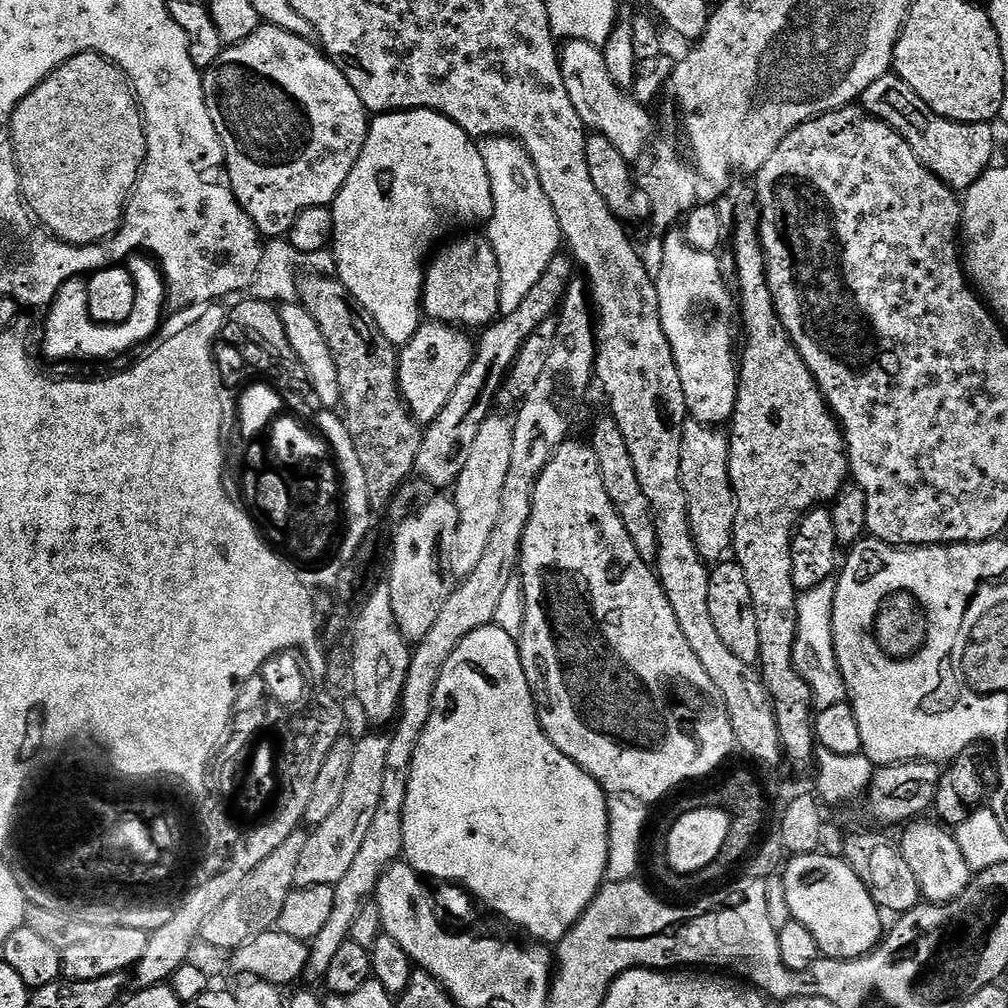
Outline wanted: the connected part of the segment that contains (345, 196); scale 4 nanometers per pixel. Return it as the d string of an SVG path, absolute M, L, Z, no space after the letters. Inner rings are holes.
M409 108L377 115L369 123L362 154L330 209L335 275L346 286L349 297L367 310L384 337L394 346L403 346L414 338L422 323L424 273L432 243L451 228L491 220L494 194L477 141L442 114L429 108Z

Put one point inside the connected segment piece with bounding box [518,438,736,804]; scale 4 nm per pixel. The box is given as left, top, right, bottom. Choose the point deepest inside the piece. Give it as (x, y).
(624, 697)

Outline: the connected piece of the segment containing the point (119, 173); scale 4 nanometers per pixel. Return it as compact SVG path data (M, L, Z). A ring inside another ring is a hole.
M80 56L80 60L72 60L68 68L60 68L60 72L56 72L56 76L52 76L52 80L48 80L48 84L44 84L39 92L22 98L22 102L16 104L10 135L12 153L16 159L16 177L20 180L20 195L30 210L44 216L44 224L48 224L48 228L56 228L56 232L60 232L64 240L84 240L87 244L98 244L115 236L124 222L125 208L140 177L140 168L144 164L140 152L144 152L146 147L145 136L140 136L140 120L136 120L136 108L132 108L132 96L128 96L128 84L84 84L84 56Z

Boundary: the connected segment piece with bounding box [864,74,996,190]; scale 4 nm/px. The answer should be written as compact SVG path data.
M895 74L878 78L878 82L866 86L864 96L888 96L886 122L948 188L967 190L974 186L974 182L978 182L978 178L993 163L996 136L992 133L991 123L959 124L934 114L934 110L930 110L930 106L926 106L926 102L922 102L922 98L918 98L918 94L914 94L914 90L910 90L910 86L906 86L906 82L902 82L902 78Z

